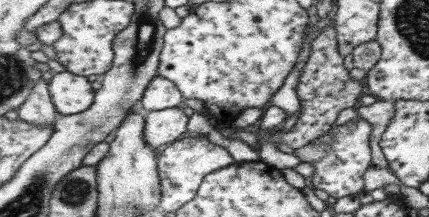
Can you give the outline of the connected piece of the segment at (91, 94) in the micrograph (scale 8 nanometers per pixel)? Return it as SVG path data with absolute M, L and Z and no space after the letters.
M68 71L54 74L49 81L49 88L56 109L64 116L88 110L93 106L97 94L86 77Z

